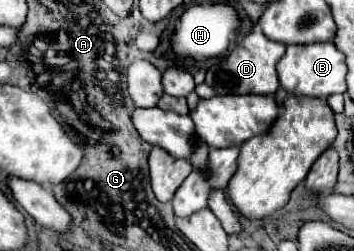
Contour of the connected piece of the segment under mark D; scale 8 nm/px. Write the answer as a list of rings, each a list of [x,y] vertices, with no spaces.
[[[252,31],[234,47],[234,51],[220,63],[212,65],[206,73],[206,83],[212,85],[212,89],[218,95],[230,95],[230,93],[256,93],[256,95],[274,95],[278,89],[278,75],[276,75],[276,63],[284,55],[286,45],[280,45],[276,41],[270,41],[264,37],[262,31]]]

